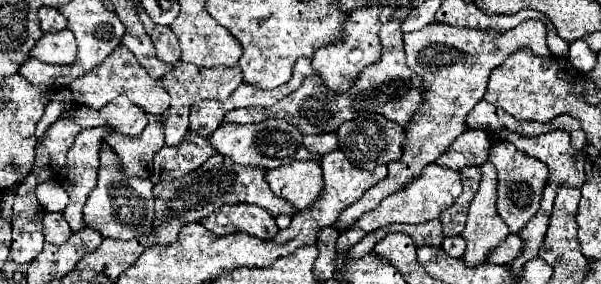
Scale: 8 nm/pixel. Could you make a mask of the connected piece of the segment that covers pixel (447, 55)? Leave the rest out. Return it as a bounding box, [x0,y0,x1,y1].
[333,20,551,232]

